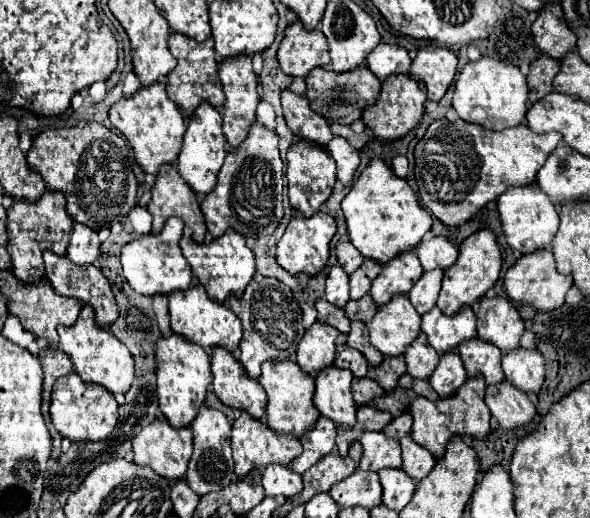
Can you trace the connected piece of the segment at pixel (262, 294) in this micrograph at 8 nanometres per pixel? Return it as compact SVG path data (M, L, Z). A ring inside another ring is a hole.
M255 275L247 285L241 299L231 297L229 309L239 317L243 325L243 339L239 343L239 363L247 367L247 375L257 379L261 375L261 365L265 361L285 361L293 359L297 343L301 341L305 329L301 325L301 309L293 297L293 291L279 279Z

